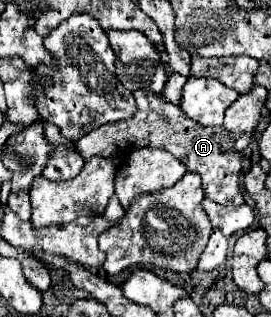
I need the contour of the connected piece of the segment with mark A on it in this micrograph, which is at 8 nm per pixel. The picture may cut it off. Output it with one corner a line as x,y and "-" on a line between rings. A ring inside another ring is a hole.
135,90
133,92
135,96
135,104
137,104
137,112
127,118
127,120
121,120
121,122
115,122
115,124
103,124
95,130
91,130
89,134
85,134
83,138
77,140
77,152
89,160
91,156
113,156
115,152
117,154
129,154
137,148
143,148
143,146
153,146
153,148
165,148
167,152
171,152
177,160
181,160
189,172
197,172
203,180
203,192
207,198
223,204
223,206
239,206
243,204
243,196
241,196
241,190
239,190
239,172
241,172
241,154
233,148
233,136
231,132
227,132
223,126
201,126
201,124
195,124
193,120
187,120
183,116
183,112
165,100
163,94
155,94
151,90

